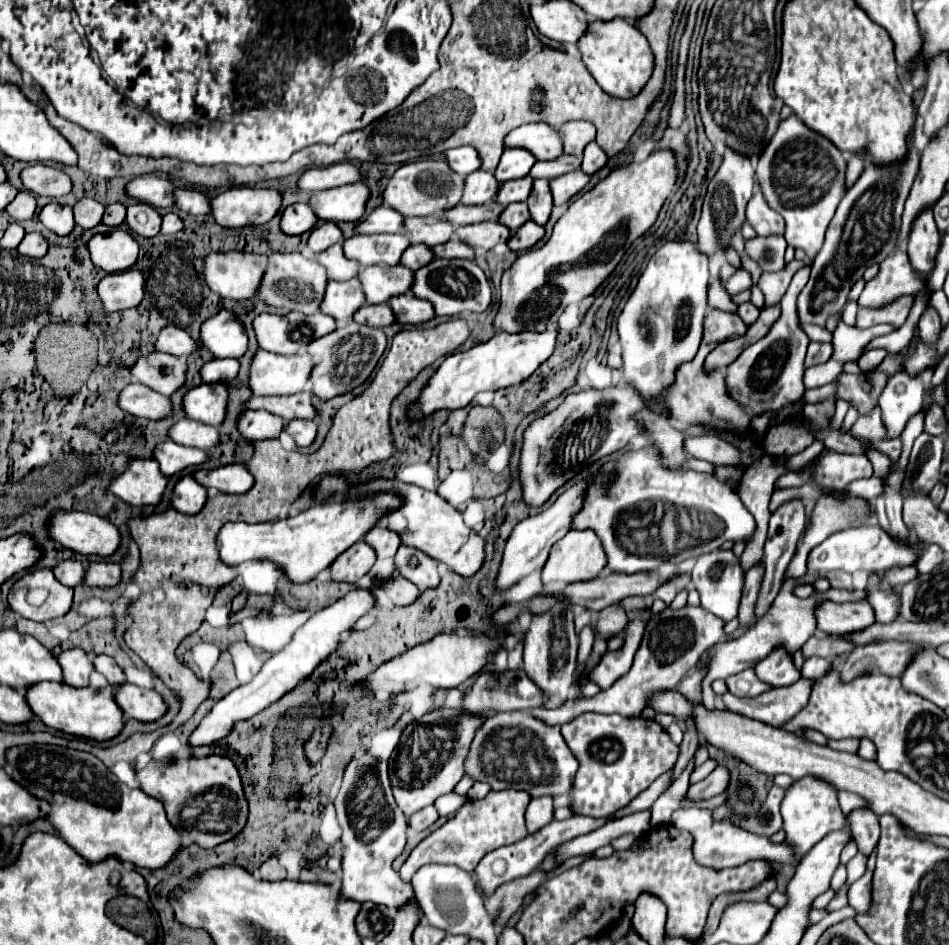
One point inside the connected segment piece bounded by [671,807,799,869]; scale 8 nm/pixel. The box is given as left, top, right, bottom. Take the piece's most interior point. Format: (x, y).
(717, 843)

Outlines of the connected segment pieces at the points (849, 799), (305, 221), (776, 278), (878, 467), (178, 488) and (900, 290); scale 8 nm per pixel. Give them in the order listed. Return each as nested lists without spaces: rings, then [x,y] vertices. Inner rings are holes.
[[[837,791],[837,797],[839,797],[839,805],[845,815],[847,815],[847,811],[851,811],[851,807],[867,807],[867,803],[863,803],[863,799],[859,799],[859,795],[851,795],[849,791]]]
[[[293,203],[289,205],[281,215],[281,231],[289,235],[303,235],[305,231],[311,231],[317,223],[315,213],[305,203]]]
[[[793,259],[793,261],[789,261],[789,263],[785,265],[785,269],[779,271],[779,273],[767,273],[767,271],[761,273],[757,285],[759,285],[759,289],[765,293],[765,307],[763,307],[763,309],[767,309],[767,307],[771,307],[771,305],[777,305],[777,303],[781,301],[783,293],[785,293],[787,287],[789,287],[791,277],[799,271],[799,267],[805,267],[805,265],[807,265],[807,261],[797,261],[797,259]]]
[[[867,451],[867,457],[871,459],[877,477],[885,477],[885,475],[889,473],[893,461],[891,461],[887,455],[883,455],[883,453],[879,453],[879,451]]]
[[[185,475],[175,483],[171,507],[177,509],[179,513],[193,515],[203,509],[205,501],[207,501],[207,489],[199,485],[191,475]]]
[[[895,249],[895,253],[881,263],[879,275],[867,281],[859,297],[859,305],[881,307],[899,295],[907,295],[907,293],[915,295],[923,287],[925,281],[915,275],[907,251]]]

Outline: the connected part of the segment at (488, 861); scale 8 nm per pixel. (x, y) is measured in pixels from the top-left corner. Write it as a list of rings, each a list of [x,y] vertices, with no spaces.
[[[573,815],[571,819],[567,821],[553,821],[551,827],[543,827],[543,831],[537,831],[537,833],[531,833],[527,835],[525,839],[521,839],[519,843],[513,843],[513,845],[505,845],[505,847],[499,847],[491,853],[487,853],[481,863],[477,865],[475,869],[475,875],[477,875],[477,885],[481,889],[481,897],[487,899],[495,893],[495,889],[507,881],[513,881],[513,879],[519,879],[519,877],[525,877],[529,875],[535,867],[539,867],[545,859],[545,855],[549,855],[559,843],[575,837],[575,835],[583,835],[587,831],[593,831],[595,827],[599,827],[599,819],[591,819],[591,817],[583,817],[583,815]]]

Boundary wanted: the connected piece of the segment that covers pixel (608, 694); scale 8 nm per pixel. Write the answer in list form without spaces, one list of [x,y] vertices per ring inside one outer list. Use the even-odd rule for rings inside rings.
[[[687,605],[679,611],[673,611],[667,607],[663,613],[653,615],[649,619],[641,647],[635,653],[635,661],[633,661],[631,671],[627,675],[623,675],[621,679],[617,679],[607,691],[601,691],[591,699],[585,699],[585,697],[569,699],[563,707],[559,707],[555,711],[547,711],[547,709],[539,707],[533,713],[537,719],[547,721],[547,725],[563,725],[585,711],[619,713],[623,717],[639,717],[647,699],[655,691],[673,689],[681,681],[681,677],[691,667],[697,665],[699,655],[703,655],[703,651],[707,651],[707,647],[713,647],[715,643],[719,643],[723,639],[723,625],[725,623],[721,619],[715,619],[715,615],[703,611],[701,607]]]

